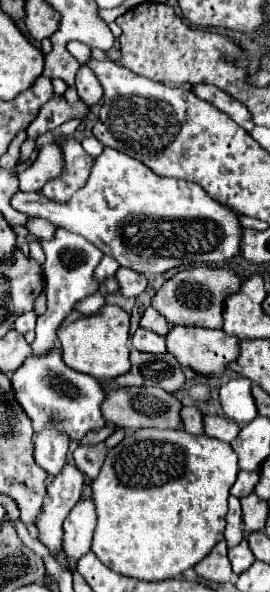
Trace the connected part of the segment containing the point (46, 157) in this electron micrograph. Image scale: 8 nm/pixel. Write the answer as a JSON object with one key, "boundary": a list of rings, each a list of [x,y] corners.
{"boundary":[[[49,143],[41,147],[37,159],[17,176],[19,189],[24,192],[37,192],[43,189],[47,181],[57,179],[65,173],[65,159],[59,143]]]}

